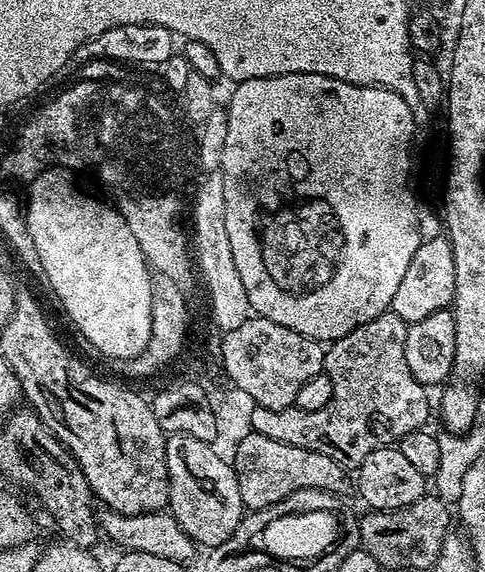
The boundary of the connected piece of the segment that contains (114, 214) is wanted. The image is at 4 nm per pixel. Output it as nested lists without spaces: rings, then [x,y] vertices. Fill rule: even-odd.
[[[45,171],[28,186],[29,231],[39,253],[44,280],[49,280],[54,295],[61,300],[74,327],[103,356],[118,361],[137,357],[147,347],[152,335],[150,266],[121,214],[108,204],[100,205],[95,198],[80,193],[64,175],[61,171]]]

